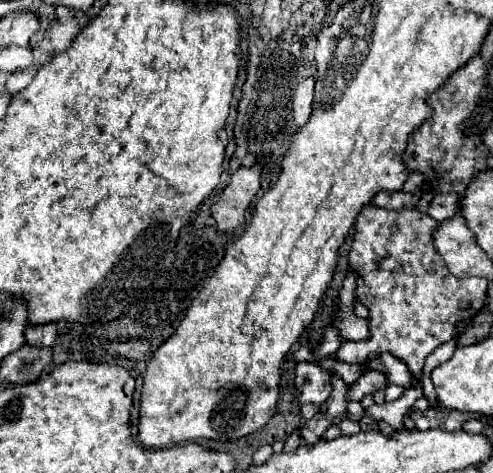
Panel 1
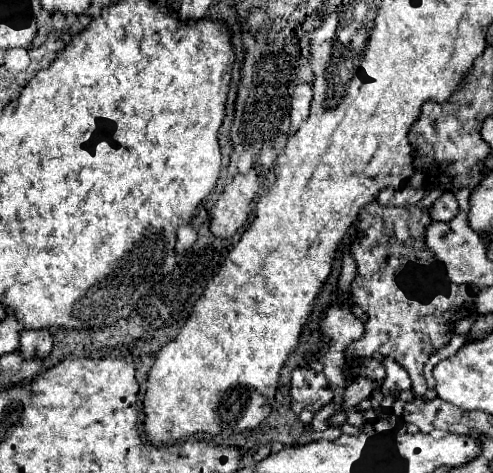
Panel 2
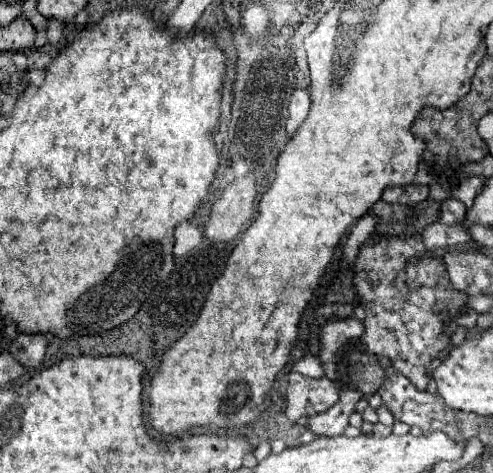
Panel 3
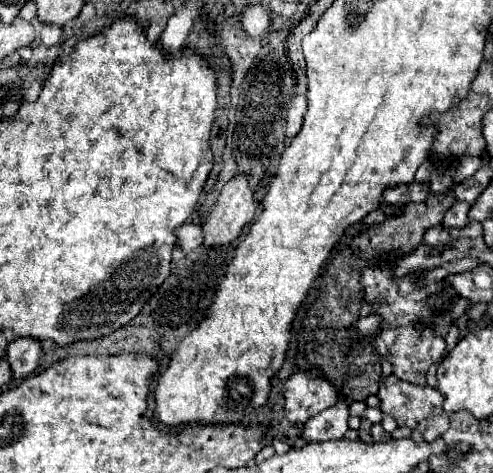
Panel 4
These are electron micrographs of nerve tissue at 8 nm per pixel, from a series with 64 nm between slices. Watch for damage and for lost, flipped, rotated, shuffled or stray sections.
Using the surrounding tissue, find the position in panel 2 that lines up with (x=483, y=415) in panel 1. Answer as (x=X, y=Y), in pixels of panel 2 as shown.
(x=483, y=415)

